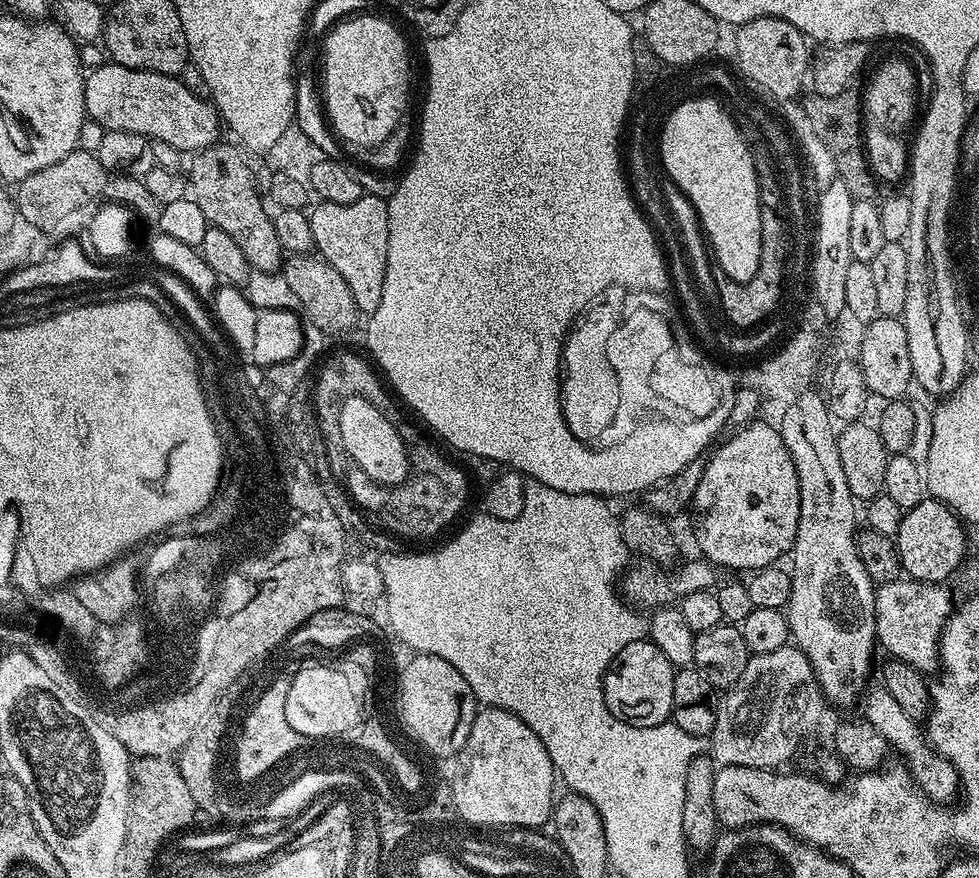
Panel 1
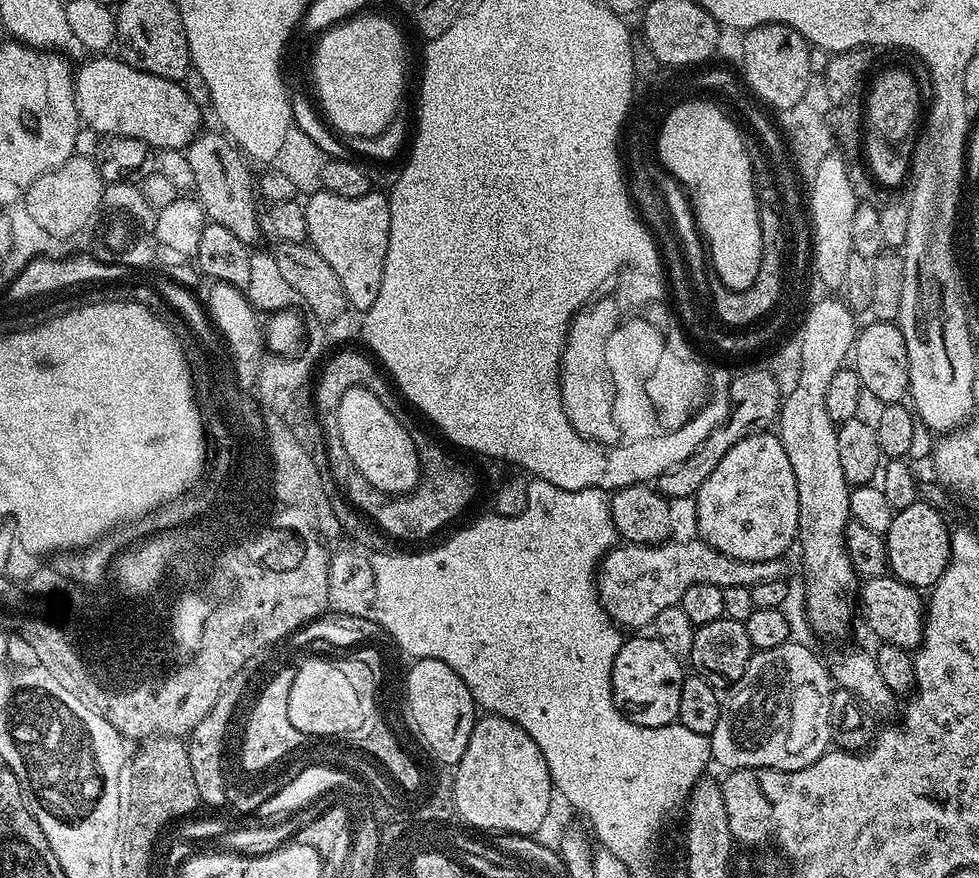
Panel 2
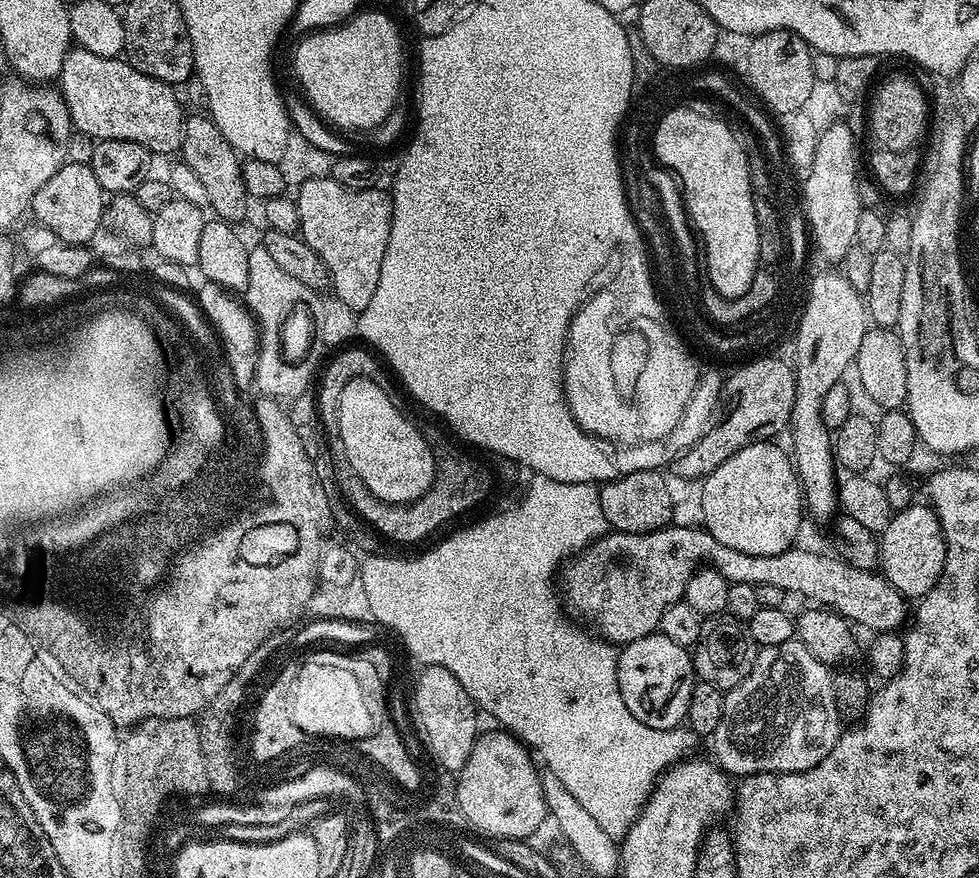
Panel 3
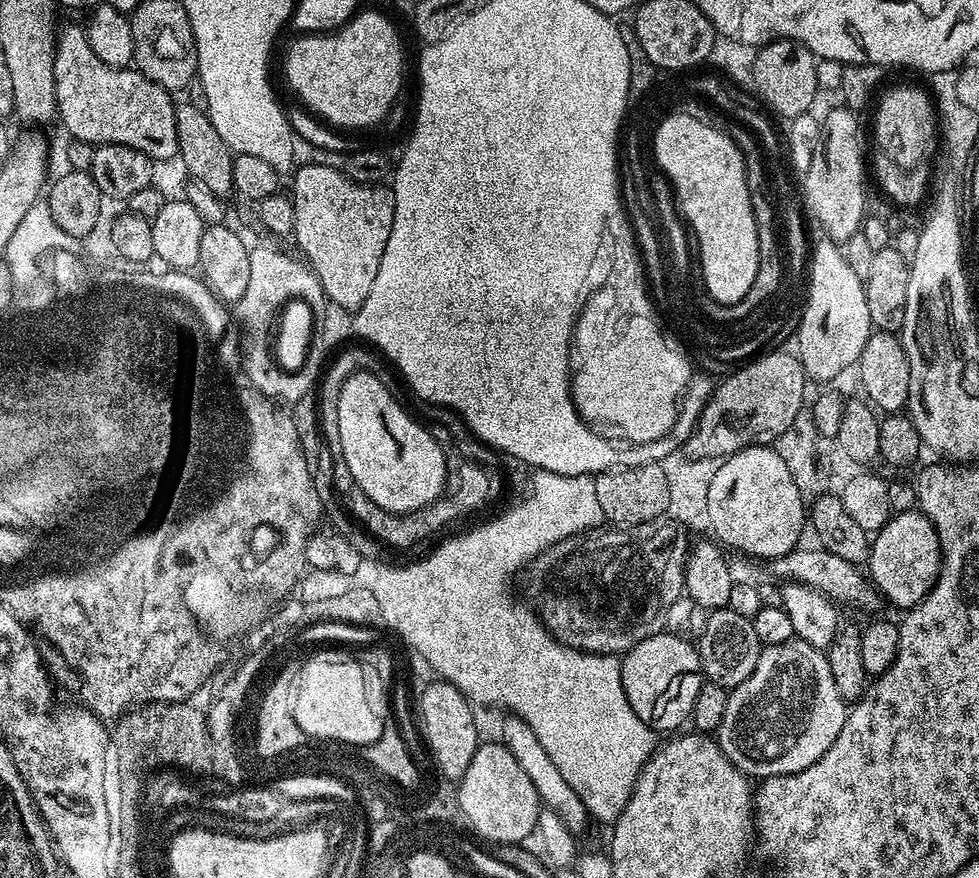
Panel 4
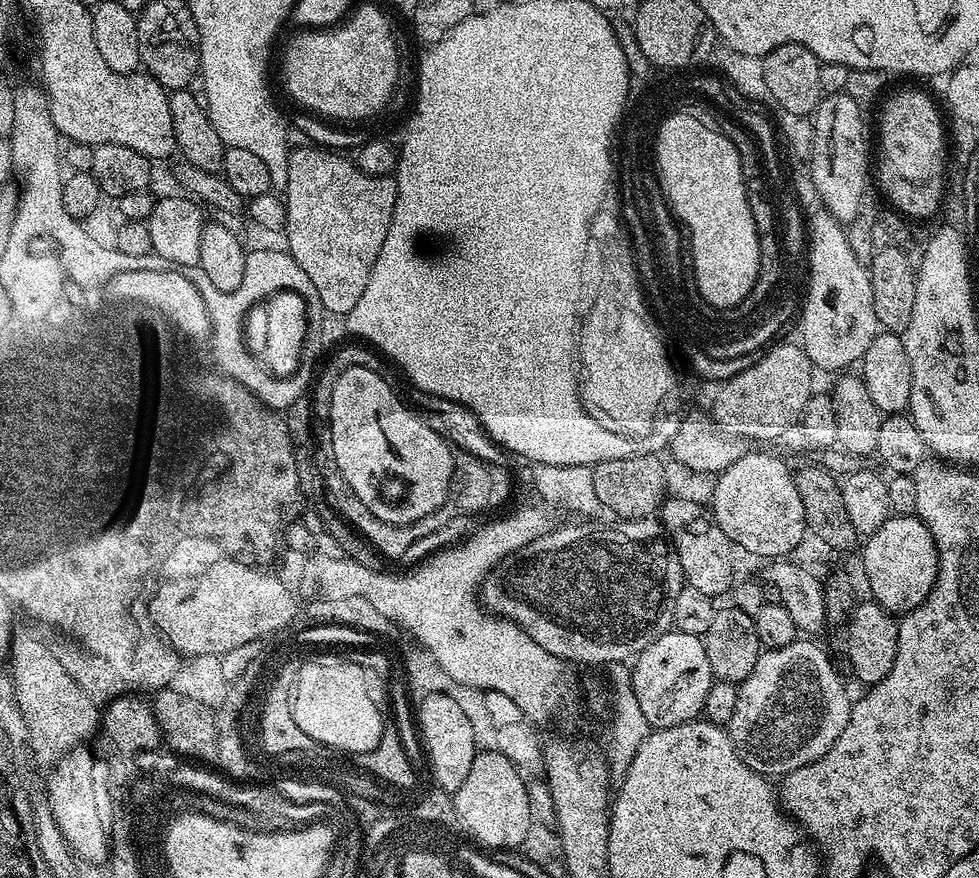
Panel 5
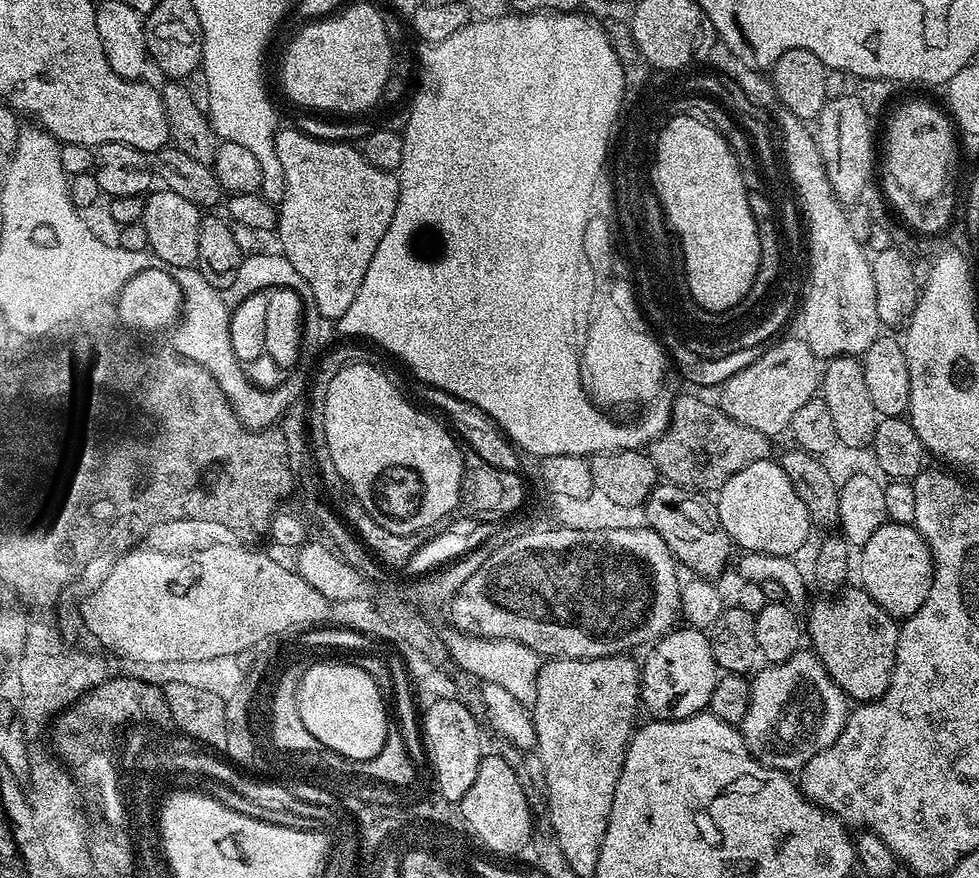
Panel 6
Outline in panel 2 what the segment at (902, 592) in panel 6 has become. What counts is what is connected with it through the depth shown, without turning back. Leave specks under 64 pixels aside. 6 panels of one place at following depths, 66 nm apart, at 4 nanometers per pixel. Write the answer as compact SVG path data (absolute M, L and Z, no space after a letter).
M917 502L899 509L892 517L886 539L891 575L917 590L928 590L938 583L952 557L950 524L932 504Z

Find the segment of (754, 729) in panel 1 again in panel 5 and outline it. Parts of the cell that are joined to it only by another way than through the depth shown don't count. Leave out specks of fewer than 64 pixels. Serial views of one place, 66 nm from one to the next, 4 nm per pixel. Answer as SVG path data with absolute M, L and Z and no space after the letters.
M798 638L790 646L761 651L748 679L737 687L735 708L728 723L729 733L737 743L748 766L767 776L785 776L825 756L844 733L852 710L841 678L827 652L808 638Z

